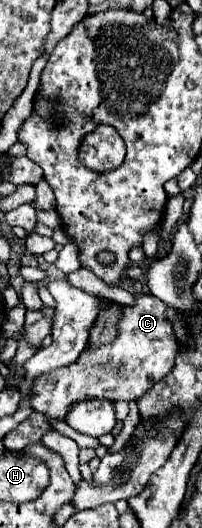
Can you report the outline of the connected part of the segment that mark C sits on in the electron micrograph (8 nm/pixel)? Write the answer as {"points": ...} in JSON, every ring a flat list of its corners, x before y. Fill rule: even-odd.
{"points":[[138,293,136,301,132,305,124,305,120,313,120,321,116,321,116,339,110,343,102,345,86,345,84,353,66,367,54,369,52,373,44,373,44,377,36,377,36,385,32,385,32,411,38,411,50,419,64,421,66,413,72,405,80,401,92,401,92,399,108,399,112,403,116,401,138,401,156,381,160,381,164,375,172,371,174,359,176,359,176,337,172,337,172,321,168,321,168,307,148,295,148,293]]}

